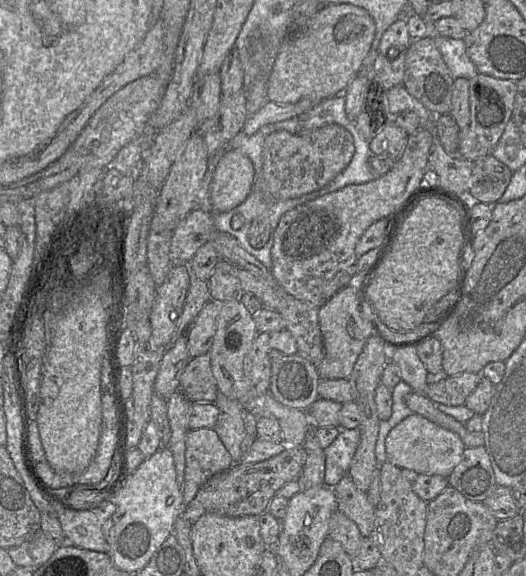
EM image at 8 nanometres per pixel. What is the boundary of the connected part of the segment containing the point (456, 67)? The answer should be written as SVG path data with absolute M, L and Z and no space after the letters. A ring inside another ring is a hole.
M428 22L428 35L434 38L453 78L474 78L478 71L468 56L464 40L439 35L434 28L434 23Z

